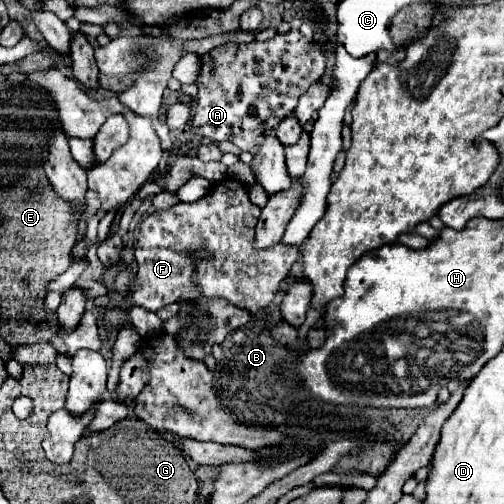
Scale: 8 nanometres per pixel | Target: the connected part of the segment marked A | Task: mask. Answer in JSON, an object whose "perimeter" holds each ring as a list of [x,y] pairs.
{"perimeter":[[[288,30],[286,34],[276,34],[266,42],[250,42],[236,44],[228,42],[218,46],[200,58],[200,72],[196,78],[198,94],[192,106],[192,130],[210,138],[212,142],[232,142],[242,150],[252,150],[258,146],[262,134],[274,130],[286,116],[290,116],[298,104],[298,98],[310,88],[310,84],[318,82],[326,72],[326,50],[320,44],[308,42],[308,38],[300,30]]]}

